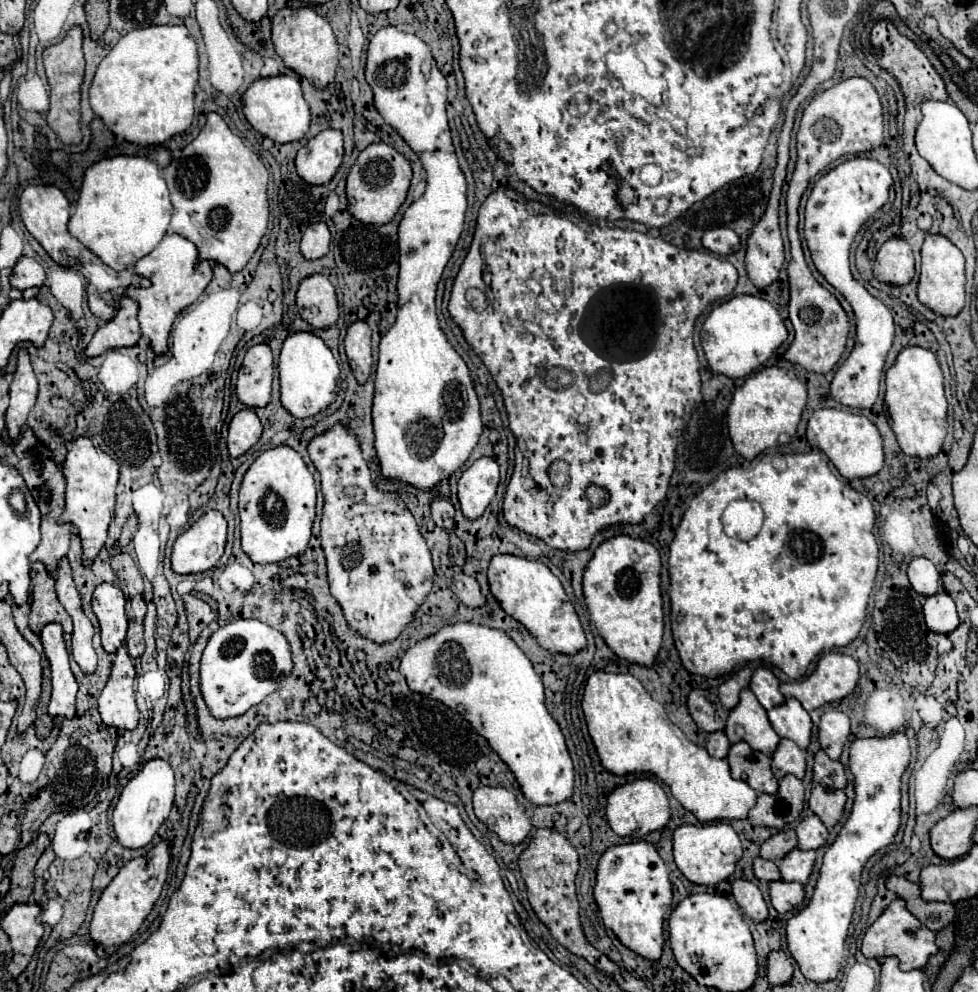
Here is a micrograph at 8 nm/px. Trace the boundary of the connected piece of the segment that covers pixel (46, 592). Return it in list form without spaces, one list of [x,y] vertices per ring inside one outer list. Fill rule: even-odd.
[[[31,564],[31,612],[29,612],[29,628],[39,634],[43,626],[57,622],[63,626],[65,634],[71,634],[73,624],[61,602],[55,594],[55,580],[45,570],[43,564]]]

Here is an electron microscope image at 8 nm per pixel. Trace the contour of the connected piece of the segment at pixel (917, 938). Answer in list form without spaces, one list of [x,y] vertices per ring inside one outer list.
[[[897,898],[895,902],[891,902],[887,906],[887,910],[869,926],[865,938],[863,938],[863,954],[865,958],[885,958],[885,956],[897,956],[899,958],[899,966],[903,970],[915,970],[915,968],[923,968],[929,960],[931,954],[937,952],[937,944],[935,944],[935,934],[923,926],[907,908],[905,902],[901,898]]]

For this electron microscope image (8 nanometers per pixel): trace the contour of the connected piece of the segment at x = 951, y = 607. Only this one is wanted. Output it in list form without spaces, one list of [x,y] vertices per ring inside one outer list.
[[[943,590],[925,600],[923,614],[925,614],[927,628],[931,632],[949,634],[959,626],[959,616],[957,616],[957,610],[955,610],[955,602]]]

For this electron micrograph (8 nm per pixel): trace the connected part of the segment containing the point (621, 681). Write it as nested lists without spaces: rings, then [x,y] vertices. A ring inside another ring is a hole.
[[[603,670],[593,672],[585,682],[581,708],[601,766],[611,774],[655,774],[669,786],[673,798],[685,810],[693,812],[699,822],[747,818],[747,812],[755,806],[757,792],[747,782],[733,780],[725,758],[711,758],[703,746],[693,744],[635,676]]]

